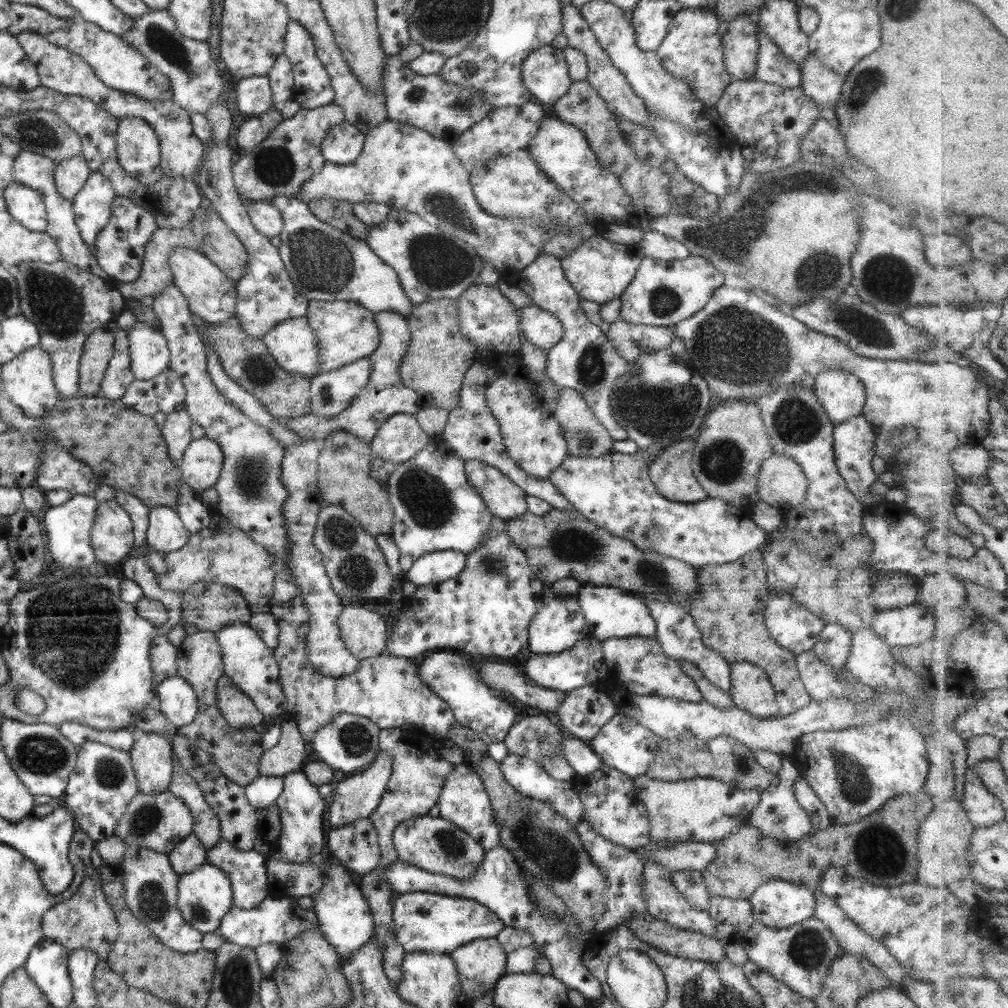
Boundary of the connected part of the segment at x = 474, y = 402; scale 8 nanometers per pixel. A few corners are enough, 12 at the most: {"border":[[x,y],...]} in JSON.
{"border":[[484,385],[461,388],[442,435],[463,461],[503,472],[526,495],[576,511],[549,479],[505,453]]}

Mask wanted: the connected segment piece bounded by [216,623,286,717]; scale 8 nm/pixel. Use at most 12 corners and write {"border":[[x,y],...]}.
{"border":[[246,623],[216,632],[224,675],[264,717],[285,712],[274,650]]}

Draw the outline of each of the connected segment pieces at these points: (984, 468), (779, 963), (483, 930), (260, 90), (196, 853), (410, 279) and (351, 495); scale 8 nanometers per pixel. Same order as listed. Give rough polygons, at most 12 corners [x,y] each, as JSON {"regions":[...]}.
{"regions":[[[968,444],[951,453],[963,480],[989,472],[995,461],[990,449]],[[815,917],[786,929],[755,922],[742,946],[800,996],[823,991],[843,953]],[[416,891],[393,902],[407,953],[449,954],[504,927],[464,897]],[[268,75],[240,79],[236,102],[251,117],[274,108]],[[192,833],[167,855],[177,875],[207,862]],[[394,207],[365,241],[414,307],[457,300],[484,263],[464,240]],[[348,431],[323,440],[317,486],[375,537],[391,534],[371,447]]]}

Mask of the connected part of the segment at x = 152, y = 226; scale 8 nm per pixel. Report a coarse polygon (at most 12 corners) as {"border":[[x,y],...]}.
{"border":[[115,197],[95,244],[111,281],[138,278],[154,215]]}

